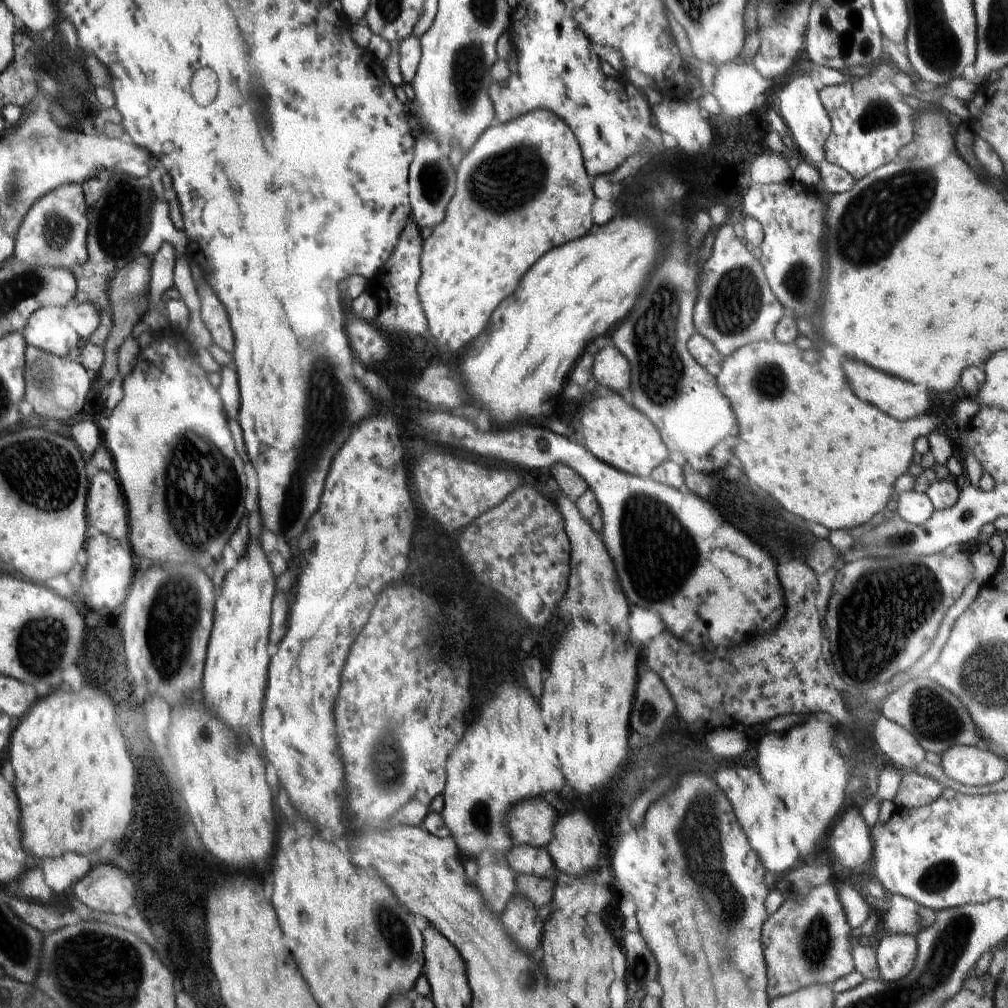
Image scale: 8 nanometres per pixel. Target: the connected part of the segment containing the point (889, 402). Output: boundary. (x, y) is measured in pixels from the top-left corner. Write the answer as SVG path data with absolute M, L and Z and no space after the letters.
M844 358L844 370L848 376L848 384L852 386L852 390L858 398L864 398L864 402L880 408L882 412L890 414L896 420L905 421L930 412L932 402L928 401L928 394L923 386L908 381L904 382L902 378L884 374L882 370L876 370L872 366L864 366L864 362L856 362L852 358Z

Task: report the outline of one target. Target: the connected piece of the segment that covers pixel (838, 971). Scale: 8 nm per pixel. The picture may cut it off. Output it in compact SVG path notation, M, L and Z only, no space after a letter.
M826 884L811 888L805 898L798 902L784 900L773 915L767 917L762 925L762 946L764 946L765 965L767 968L767 996L773 998L792 994L801 988L814 984L834 984L839 978L845 977L855 970L852 960L850 943L851 926L848 924L844 907L837 895L837 885Z

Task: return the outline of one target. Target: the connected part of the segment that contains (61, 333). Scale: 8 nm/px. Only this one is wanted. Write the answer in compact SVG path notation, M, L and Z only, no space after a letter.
M70 301L65 307L44 307L27 321L27 326L21 331L26 343L40 350L52 353L57 357L67 357L70 344L80 340L88 340L100 326L100 312L92 303L74 303Z

